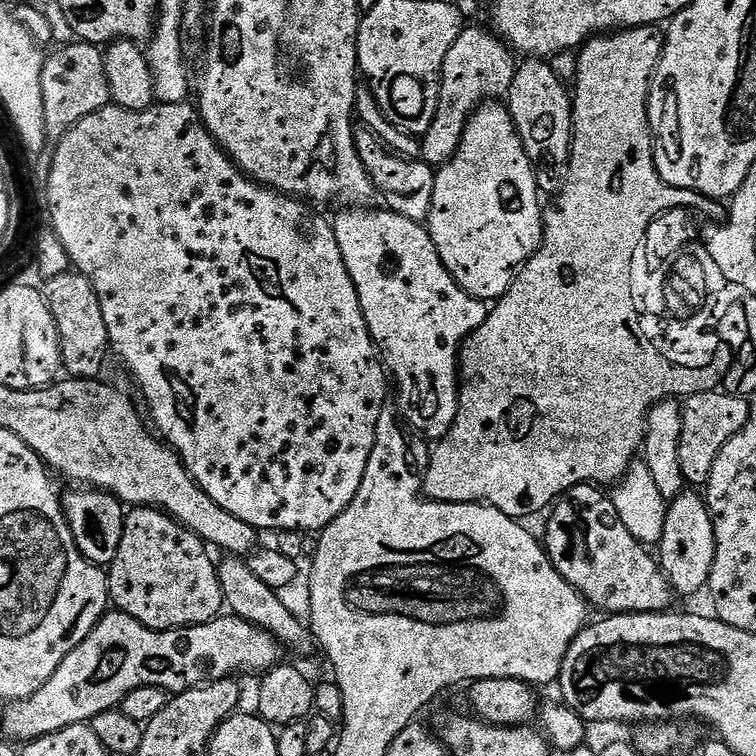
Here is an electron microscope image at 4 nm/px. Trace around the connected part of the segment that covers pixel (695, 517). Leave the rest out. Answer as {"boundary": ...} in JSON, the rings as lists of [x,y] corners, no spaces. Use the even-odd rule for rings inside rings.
{"boundary":[[[685,490],[669,503],[666,514],[666,530],[658,545],[658,563],[664,571],[664,577],[677,597],[696,596],[708,587],[710,570],[714,566],[716,539],[714,522],[708,513],[708,506],[703,495],[696,490]]]}

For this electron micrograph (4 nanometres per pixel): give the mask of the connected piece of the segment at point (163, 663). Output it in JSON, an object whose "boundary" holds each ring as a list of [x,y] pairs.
{"boundary":[[[109,610],[94,626],[94,630],[90,630],[87,638],[77,648],[70,650],[70,654],[66,654],[62,666],[54,670],[54,674],[46,682],[46,686],[38,690],[38,694],[34,694],[29,700],[9,704],[3,709],[3,735],[12,742],[31,742],[75,724],[88,724],[98,714],[119,706],[126,694],[130,694],[130,690],[138,690],[142,686],[158,686],[169,694],[175,694],[185,692],[187,688],[198,688],[201,684],[227,680],[236,674],[232,672],[263,674],[281,663],[280,651],[282,645],[275,636],[231,614],[221,614],[216,619],[193,628],[172,628],[169,632],[156,632],[130,618],[130,614]]]}

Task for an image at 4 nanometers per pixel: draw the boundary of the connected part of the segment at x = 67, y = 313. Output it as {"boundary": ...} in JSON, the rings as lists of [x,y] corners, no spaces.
{"boundary":[[[69,270],[58,277],[45,279],[42,291],[60,335],[60,358],[63,371],[77,380],[97,379],[108,356],[110,357],[110,345],[106,318],[102,318],[102,306],[98,302],[98,294],[94,294],[94,286],[88,281],[87,276]]]}

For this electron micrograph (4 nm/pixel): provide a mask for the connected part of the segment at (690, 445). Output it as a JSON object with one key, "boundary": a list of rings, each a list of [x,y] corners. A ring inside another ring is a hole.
{"boundary":[[[723,390],[694,394],[683,401],[682,442],[678,442],[678,462],[682,465],[685,485],[707,485],[710,478],[710,470],[714,470],[714,462],[718,458],[722,446],[726,446],[726,442],[730,442],[730,438],[734,438],[734,434],[738,434],[742,430],[742,426],[746,426],[746,422],[748,421],[748,406],[749,401],[745,397],[732,396]]]}

